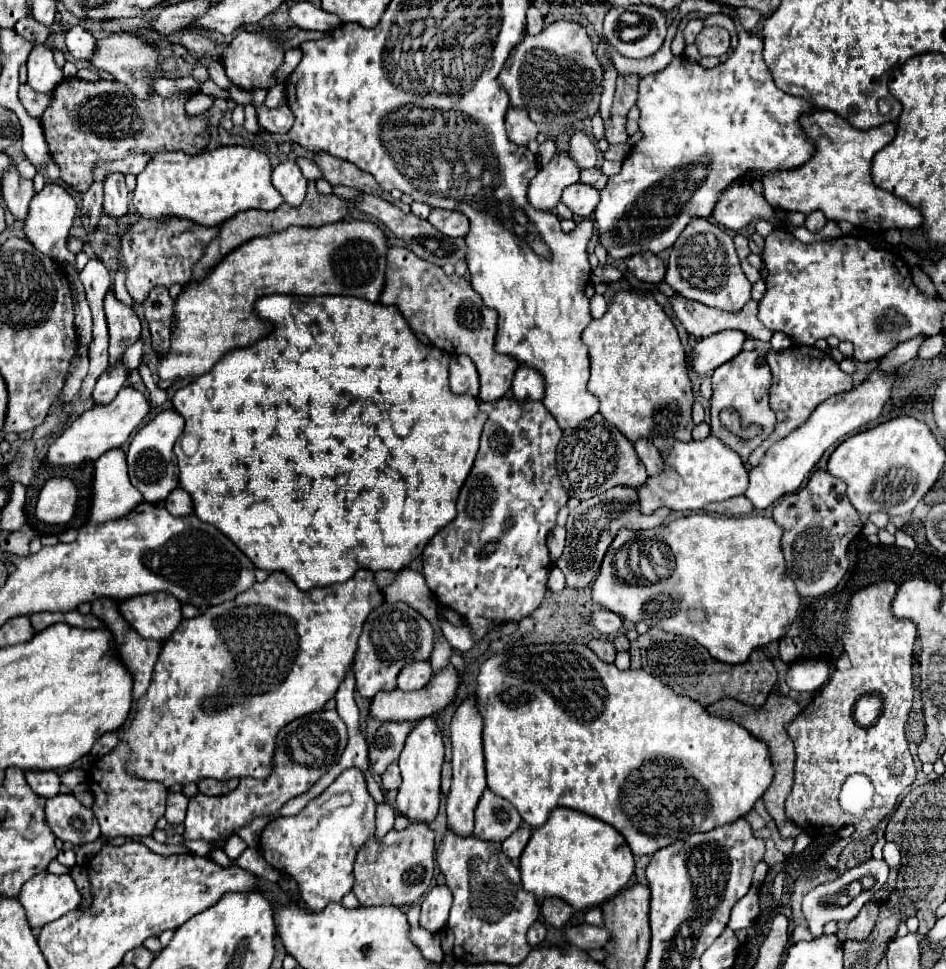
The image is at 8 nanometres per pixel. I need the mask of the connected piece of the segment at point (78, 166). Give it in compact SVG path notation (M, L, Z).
M66 77L54 87L54 95L50 105L42 115L42 129L46 143L50 147L52 159L60 167L60 177L64 183L72 185L76 191L86 191L92 185L94 165L98 161L116 161L134 153L162 153L162 151L184 151L184 153L200 153L208 143L206 131L206 113L188 117L184 111L184 97L164 99L160 95L152 95L148 101L134 101L130 91L122 87L118 81L82 81L78 77Z

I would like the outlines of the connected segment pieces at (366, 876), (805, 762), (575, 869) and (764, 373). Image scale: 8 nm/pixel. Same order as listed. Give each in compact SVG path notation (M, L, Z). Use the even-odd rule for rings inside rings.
M414 821L402 831L388 831L382 839L372 835L360 849L354 861L352 893L362 907L376 905L414 905L430 887L434 877L434 833L426 823Z
M884 581L864 587L852 597L844 619L846 633L842 635L842 645L852 667L834 673L788 727L788 735L796 749L796 769L794 787L786 799L786 817L812 837L838 833L846 825L852 825L858 833L870 833L896 809L900 793L910 787L916 777L916 767L904 735L915 694L912 665L916 625L892 615L896 589L892 581ZM864 695L880 695L884 703L872 727L860 727L852 715L856 701ZM852 773L864 773L874 783L876 797L870 821L848 817L838 807L840 787Z
M568 807L554 809L546 825L534 829L524 853L520 855L520 879L522 879L524 891L532 893L538 901L546 897L564 899L576 911L598 907L608 899L612 899L616 893L620 893L626 887L632 873L634 873L634 855L626 839L622 839L622 835L618 835L614 827Z
M742 351L730 363L724 363L722 367L718 367L712 373L712 399L710 399L710 417L712 417L712 423L710 423L710 435L718 437L724 445L730 447L730 439L732 437L720 425L720 419L718 419L718 413L722 409L734 409L740 415L740 421L742 421L744 429L748 429L752 423L764 427L764 433L758 435L756 439L752 439L748 443L740 441L740 449L736 453L742 457L742 461L748 461L750 453L758 447L758 441L762 441L768 435L772 435L772 431L776 427L776 417L774 417L772 407L770 407L770 397L768 397L770 381L772 381L770 367L768 367L768 363L756 351Z

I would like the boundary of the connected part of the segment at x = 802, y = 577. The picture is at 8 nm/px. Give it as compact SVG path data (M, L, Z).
M814 471L808 485L782 497L772 511L782 527L782 553L786 559L786 577L794 581L800 597L818 597L838 585L848 571L848 545L862 531L862 519L846 499L846 483L828 471Z

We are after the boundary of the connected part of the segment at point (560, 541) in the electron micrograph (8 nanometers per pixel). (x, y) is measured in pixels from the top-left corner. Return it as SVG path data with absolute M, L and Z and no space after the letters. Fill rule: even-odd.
M554 527L554 531L548 535L548 549L550 549L552 565L556 565L556 561L560 559L562 551L564 551L564 535L566 535L566 531L562 527Z

